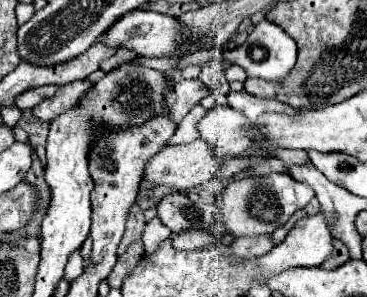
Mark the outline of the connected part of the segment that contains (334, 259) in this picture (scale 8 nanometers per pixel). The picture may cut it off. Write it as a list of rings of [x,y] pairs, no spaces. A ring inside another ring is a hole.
[[[338,242],[338,244],[334,244],[334,254],[330,256],[330,260],[328,260],[328,262],[324,262],[324,264],[322,264],[322,268],[326,268],[326,270],[334,270],[334,268],[338,268],[338,266],[346,264],[348,260],[350,260],[348,248],[346,248],[342,242]]]

